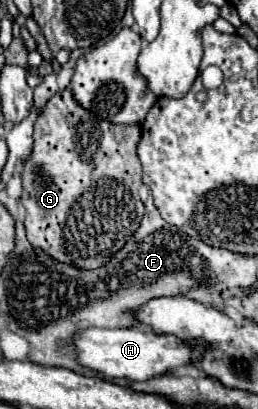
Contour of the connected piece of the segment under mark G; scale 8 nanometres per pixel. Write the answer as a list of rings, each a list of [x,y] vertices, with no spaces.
[[[65,88],[61,92],[57,92],[53,98],[47,100],[47,104],[43,106],[37,122],[35,122],[35,132],[33,132],[33,150],[31,156],[27,158],[25,166],[23,166],[23,194],[21,194],[21,204],[25,208],[25,230],[27,230],[27,240],[33,246],[39,246],[41,250],[47,250],[47,254],[51,254],[53,258],[59,258],[61,262],[73,262],[77,268],[99,268],[103,266],[103,262],[107,262],[119,248],[123,248],[123,244],[131,238],[131,234],[135,234],[135,230],[139,228],[139,222],[143,218],[145,206],[139,198],[139,188],[141,188],[141,162],[137,158],[137,144],[141,138],[141,130],[139,124],[111,124],[107,120],[97,118],[93,112],[85,110],[73,96],[71,88]]]

